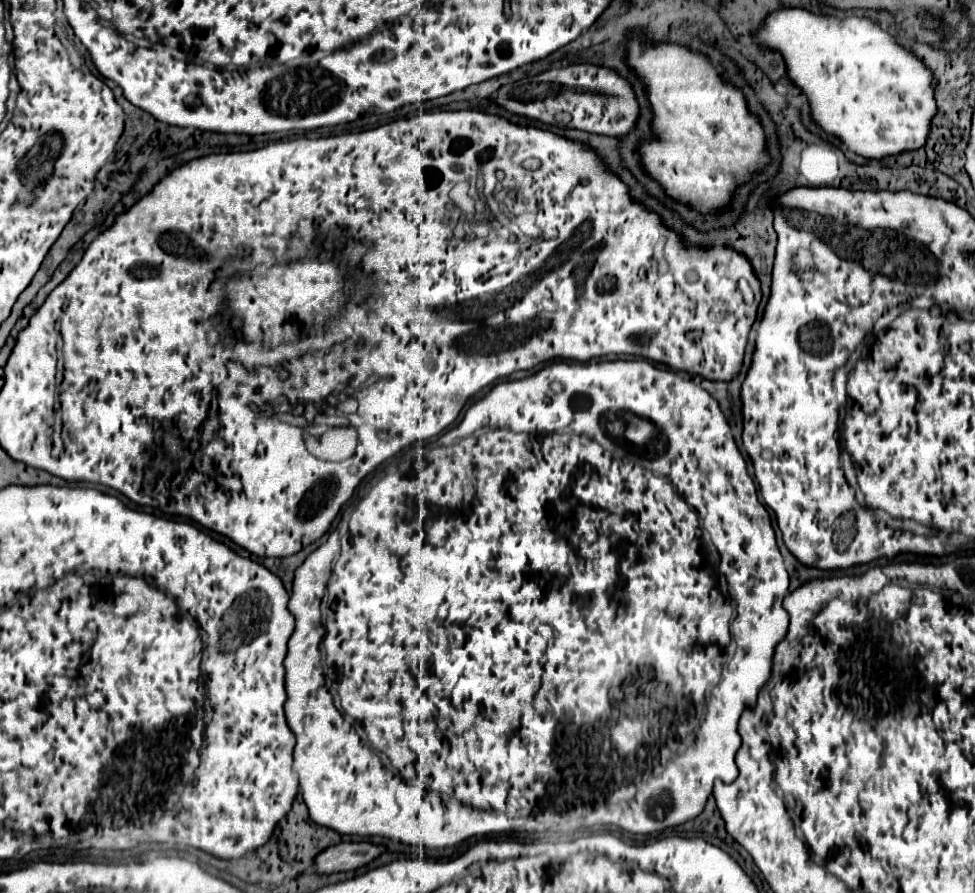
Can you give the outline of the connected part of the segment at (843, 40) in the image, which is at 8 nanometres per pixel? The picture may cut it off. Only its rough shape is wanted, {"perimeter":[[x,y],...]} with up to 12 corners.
{"perimeter":[[794,8],[756,38],[866,158],[924,146],[932,72],[866,18]]}

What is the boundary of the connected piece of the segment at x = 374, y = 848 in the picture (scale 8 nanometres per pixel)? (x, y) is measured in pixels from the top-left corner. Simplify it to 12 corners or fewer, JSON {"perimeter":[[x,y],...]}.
{"perimeter":[[342,842],[318,854],[320,874],[356,870],[384,852],[372,842]]}

